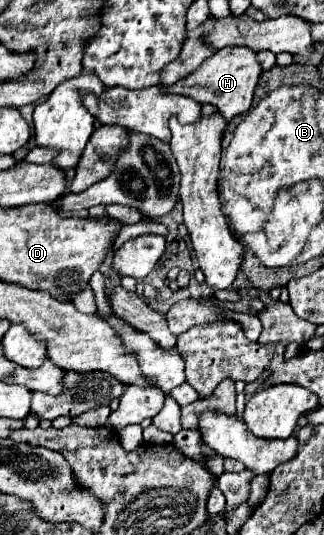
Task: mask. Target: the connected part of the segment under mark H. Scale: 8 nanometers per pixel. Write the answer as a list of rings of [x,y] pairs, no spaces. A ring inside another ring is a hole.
[[[222,48],[214,56],[202,62],[198,70],[194,70],[190,76],[178,80],[172,86],[162,88],[166,94],[184,94],[194,98],[200,104],[212,104],[218,108],[218,112],[230,120],[238,114],[244,114],[252,104],[252,94],[258,84],[258,78],[262,74],[260,64],[256,62],[256,52],[250,48]]]

